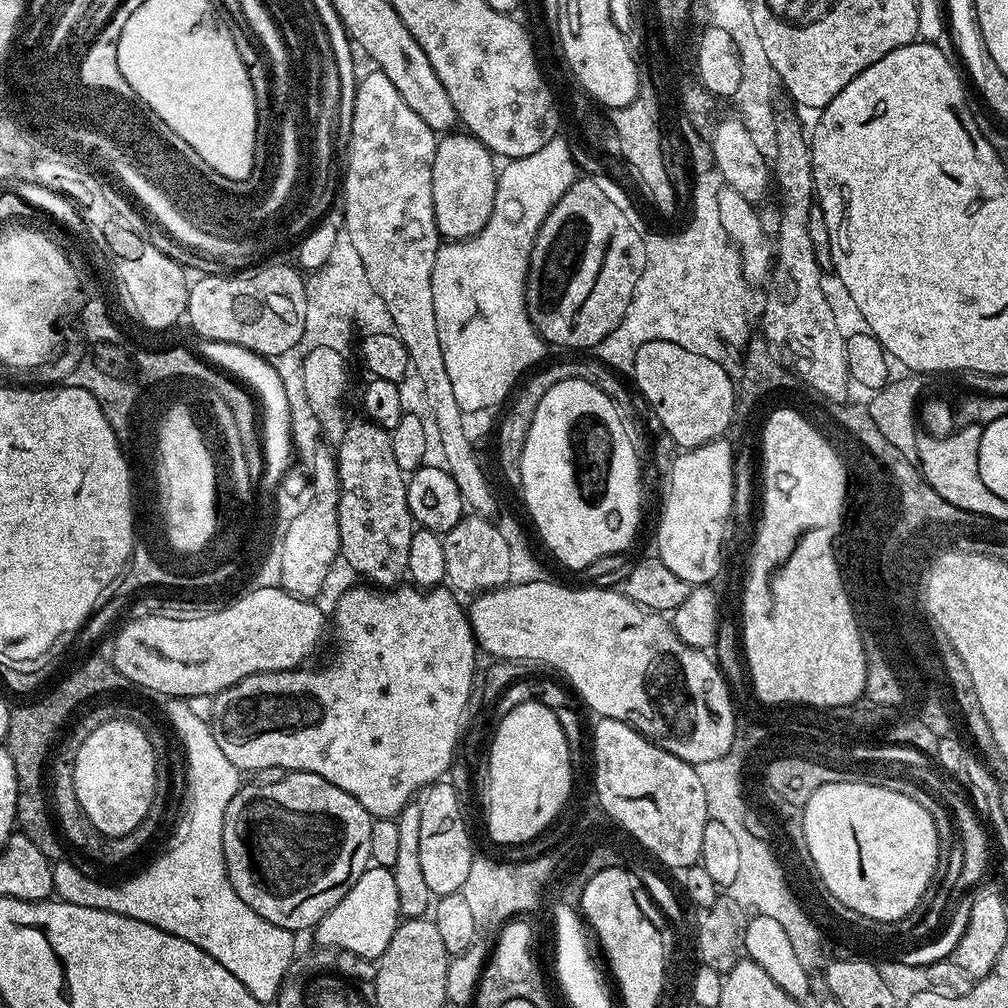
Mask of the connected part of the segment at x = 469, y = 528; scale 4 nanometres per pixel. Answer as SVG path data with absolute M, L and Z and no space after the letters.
M475 514L465 515L454 530L443 533L442 539L446 550L446 580L457 593L493 592L509 583L509 547L491 519Z

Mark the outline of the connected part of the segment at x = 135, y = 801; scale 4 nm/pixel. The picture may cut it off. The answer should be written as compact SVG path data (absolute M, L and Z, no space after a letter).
M115 719L99 726L82 742L74 762L74 790L87 823L92 824L101 836L120 836L130 834L146 817L151 800L155 798L155 751L146 734L129 720Z

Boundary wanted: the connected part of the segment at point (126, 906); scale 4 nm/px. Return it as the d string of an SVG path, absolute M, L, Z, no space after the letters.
M172 698L167 704L168 720L184 747L184 760L188 763L188 789L184 792L184 809L181 810L180 821L168 840L168 849L149 868L142 869L137 876L116 885L91 880L78 865L71 864L68 858L61 858L52 864L52 886L55 895L71 904L122 914L126 918L158 926L158 930L166 930L166 934L174 934L178 938L186 938L186 942L194 942L198 950L206 950L210 958L226 966L226 970L230 970L230 974L234 974L234 978L238 978L238 982L242 982L242 986L246 986L246 990L250 990L250 994L254 994L258 1002L266 1006L271 1005L276 1000L287 968L297 959L297 937L282 926L266 922L266 918L246 906L246 902L238 898L228 877L222 850L222 826L226 806L230 806L230 798L234 798L234 794L238 794L242 787L241 769L236 768L234 762L226 758L226 754L222 754L222 746L218 746L209 721L198 718L183 699Z

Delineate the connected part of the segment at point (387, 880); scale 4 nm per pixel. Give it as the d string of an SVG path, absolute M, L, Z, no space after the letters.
M369 866L362 878L358 878L358 882L350 886L346 898L342 898L342 902L338 902L338 906L334 906L334 910L330 910L330 914L326 914L326 918L322 918L322 922L316 925L314 935L320 946L325 949L350 951L364 956L367 960L375 961L386 950L386 946L390 946L390 938L396 933L396 925L401 923L401 920L398 886L395 885L393 869Z

